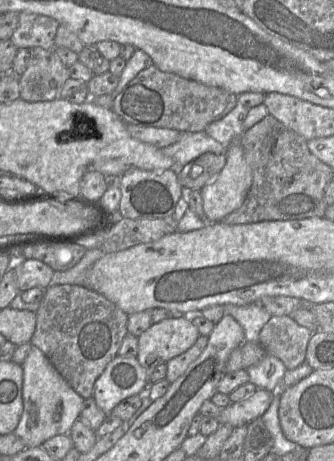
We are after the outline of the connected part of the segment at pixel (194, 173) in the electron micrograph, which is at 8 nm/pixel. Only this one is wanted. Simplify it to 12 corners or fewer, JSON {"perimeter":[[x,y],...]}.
{"perimeter":[[206,152],[177,169],[186,190],[200,191],[226,163],[225,153]]}

